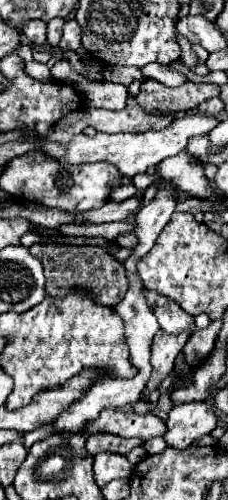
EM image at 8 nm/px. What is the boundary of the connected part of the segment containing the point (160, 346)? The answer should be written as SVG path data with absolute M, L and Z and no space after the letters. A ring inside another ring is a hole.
M162 329L154 335L154 341L152 341L152 375L150 375L150 381L146 385L146 391L144 395L152 393L154 389L158 389L160 381L164 377L170 375L172 367L174 367L174 361L176 361L176 355L182 351L182 347L186 345L188 337L192 335L192 331L184 329L182 333L162 333Z

